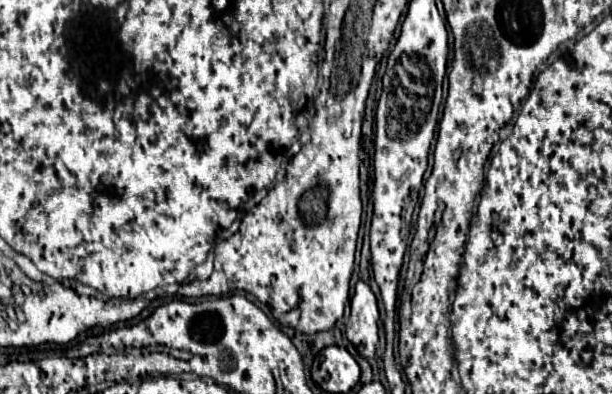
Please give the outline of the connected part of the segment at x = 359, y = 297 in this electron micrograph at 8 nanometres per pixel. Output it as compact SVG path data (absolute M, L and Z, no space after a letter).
M356 283L350 309L352 313L346 323L346 337L362 357L372 359L378 345L378 303L368 283Z

